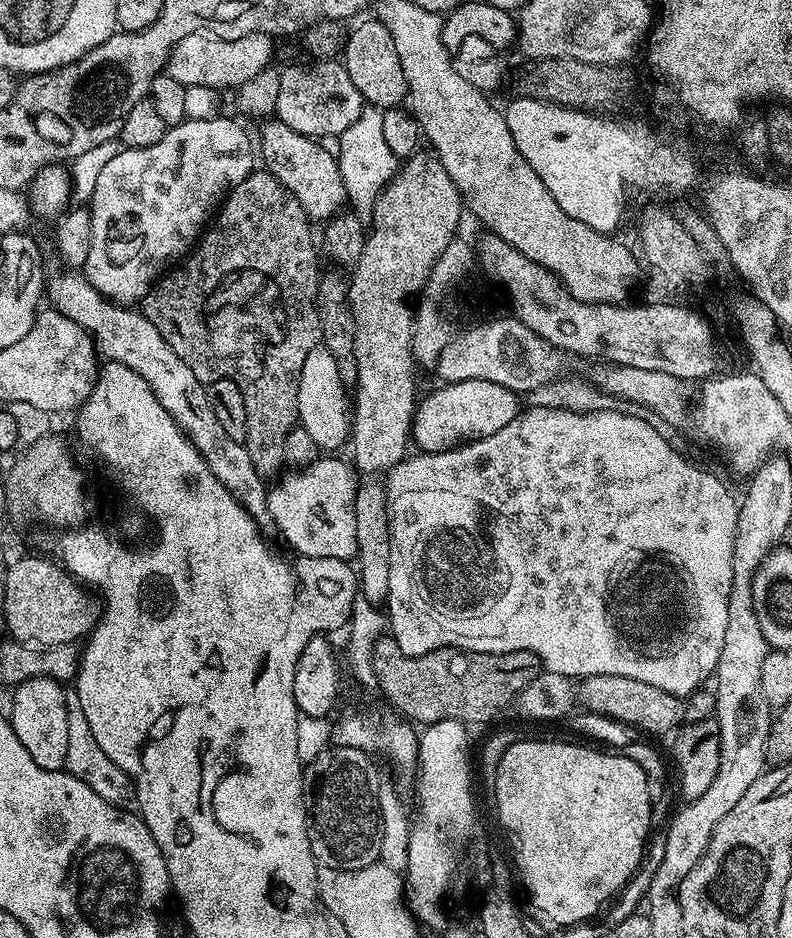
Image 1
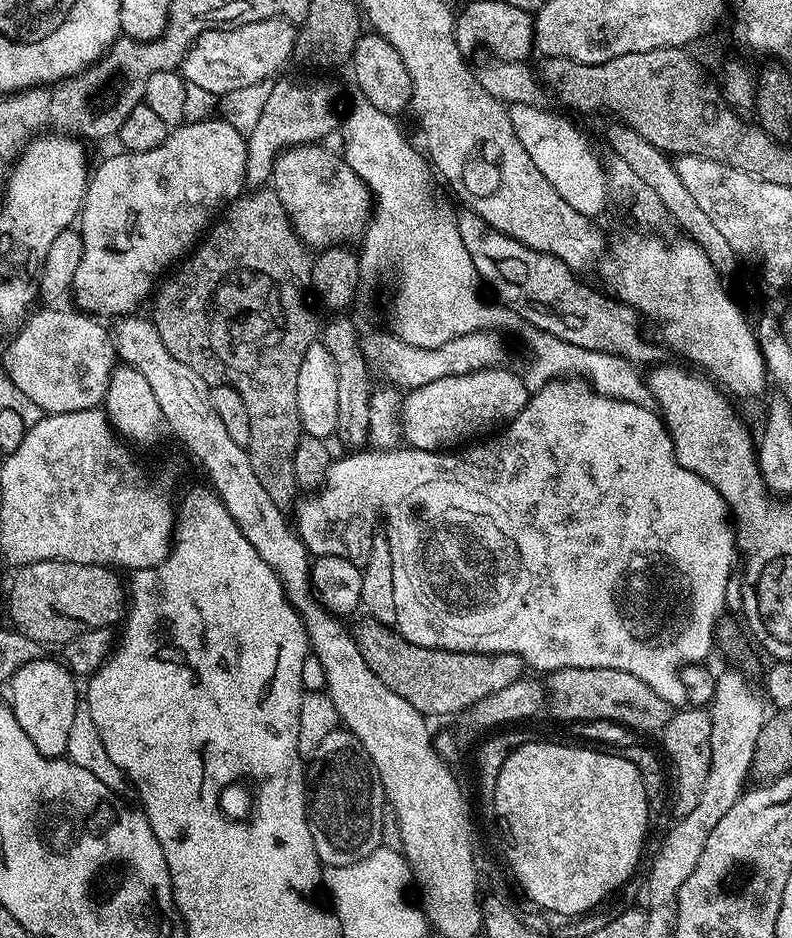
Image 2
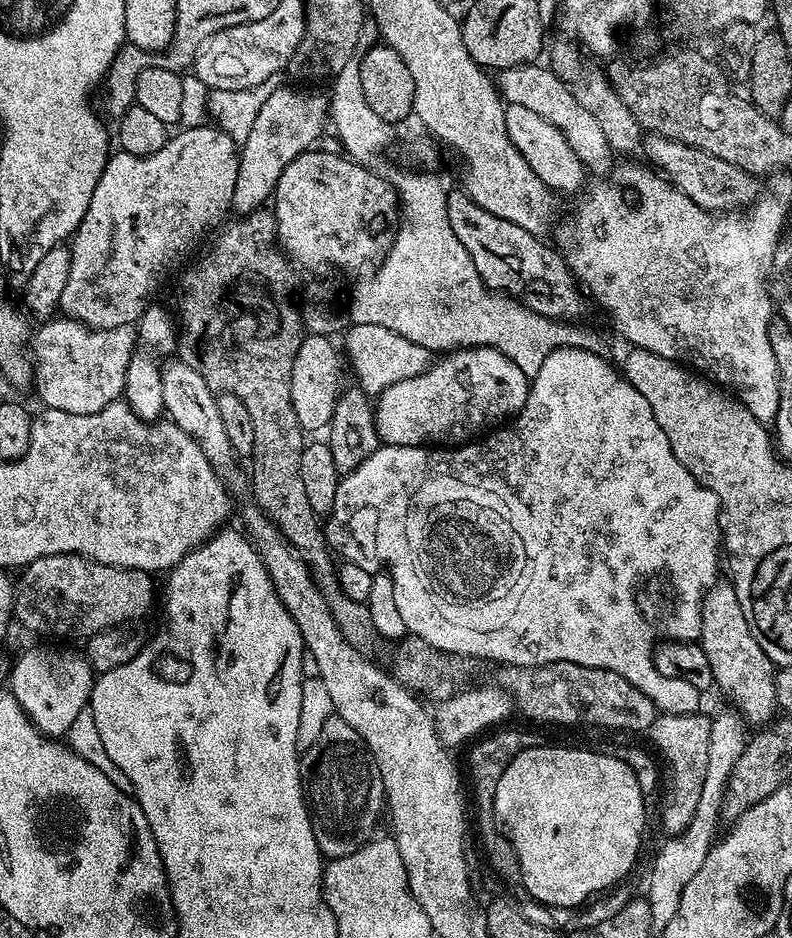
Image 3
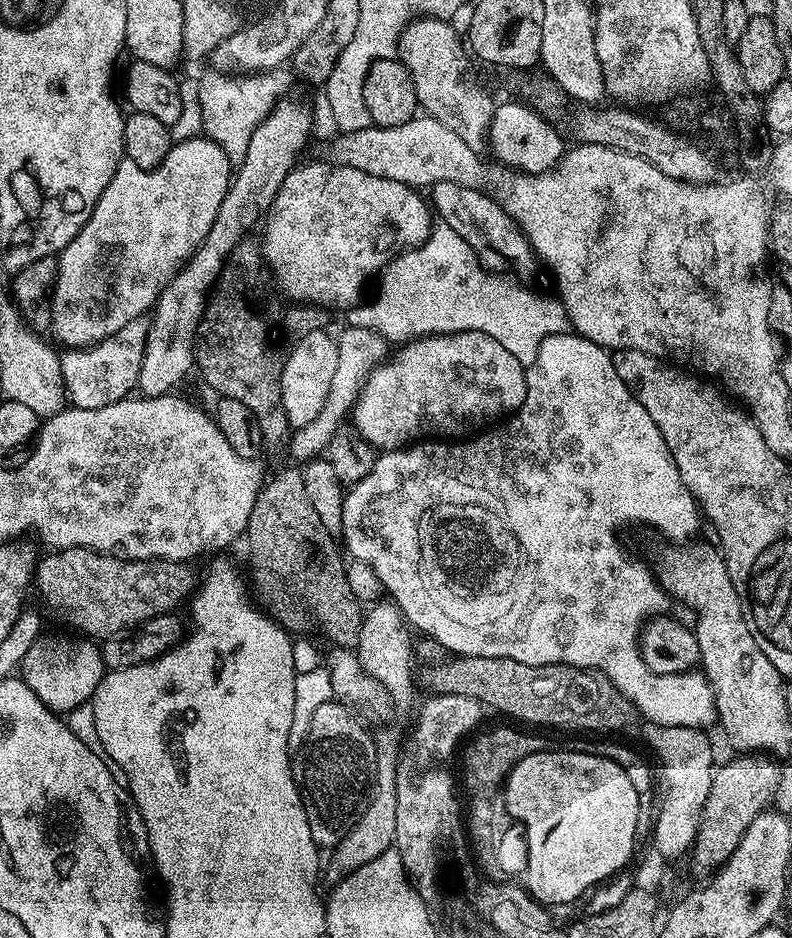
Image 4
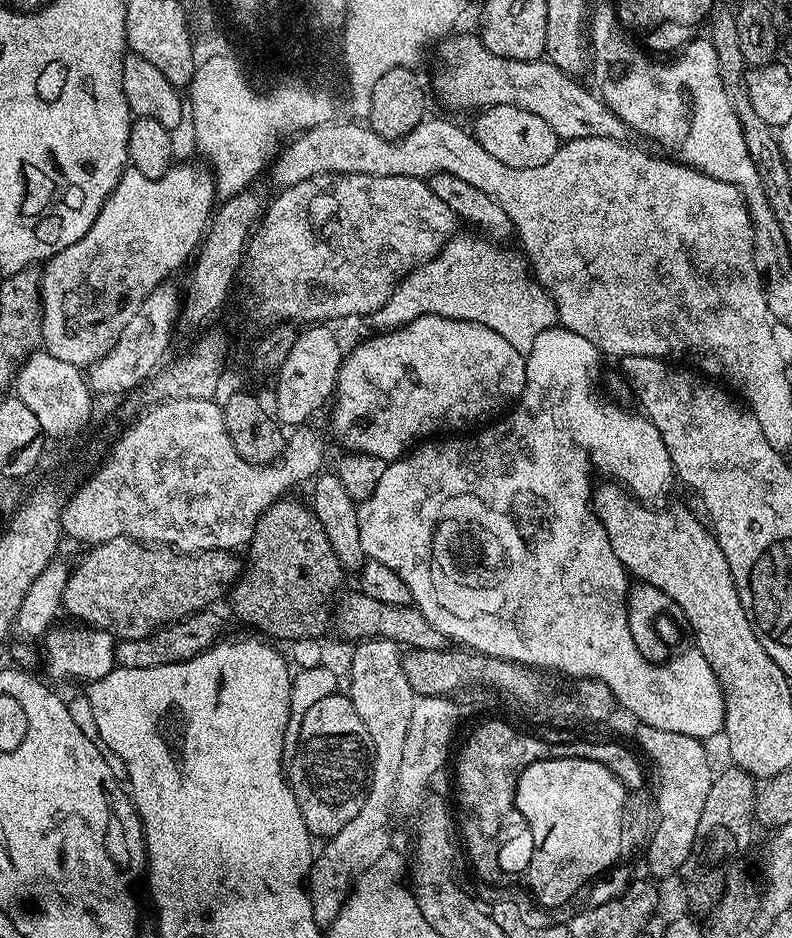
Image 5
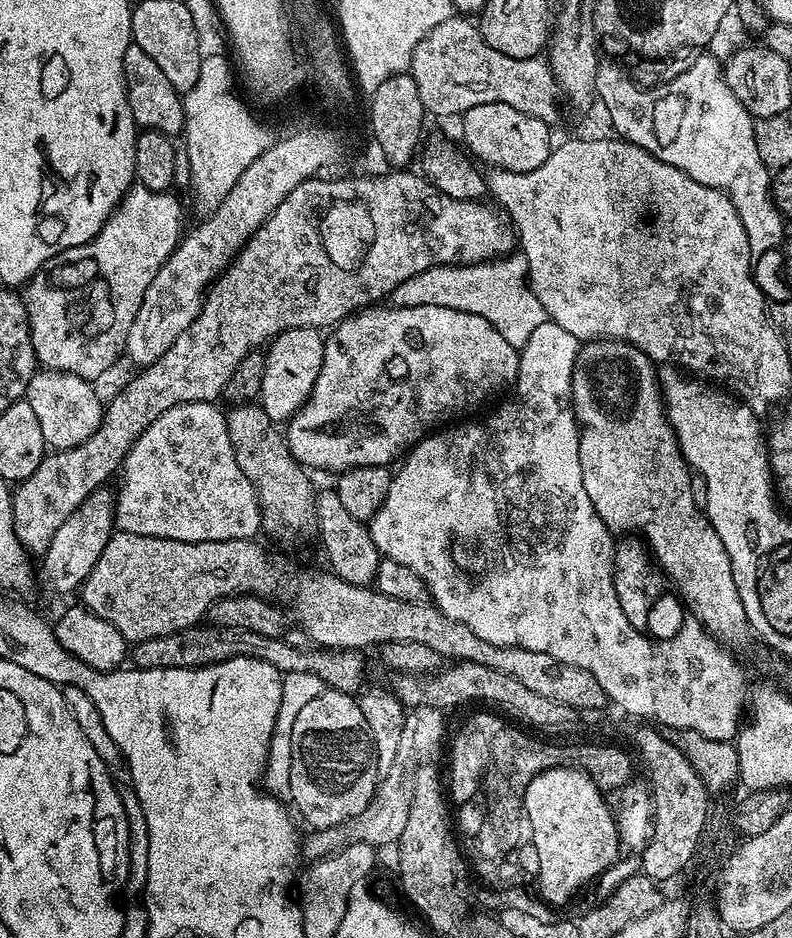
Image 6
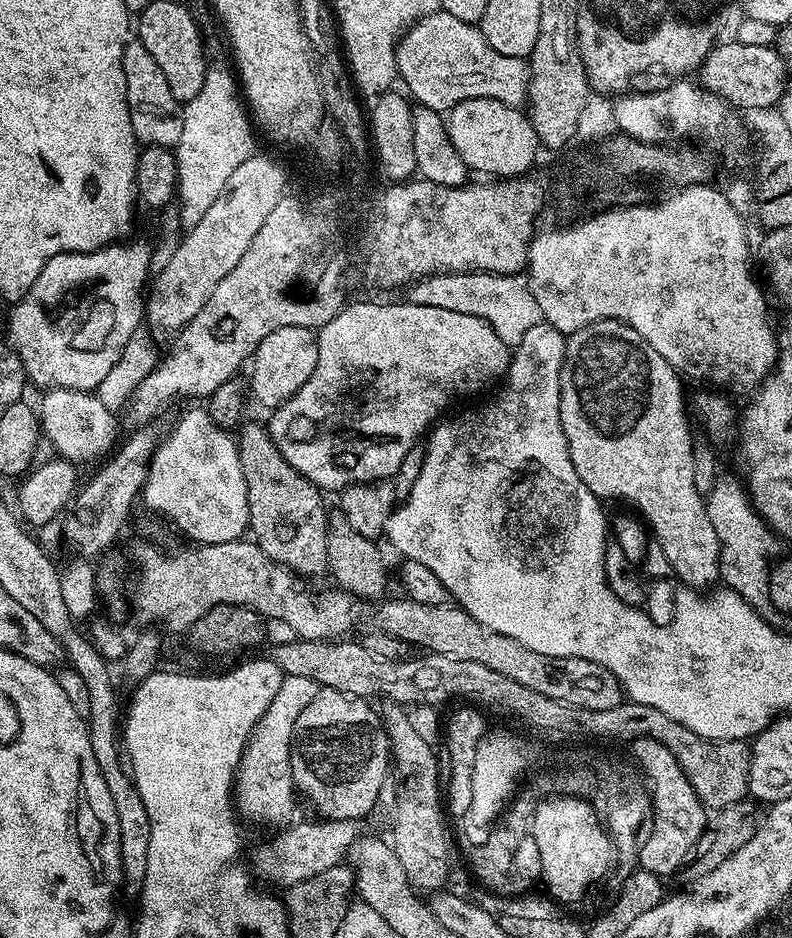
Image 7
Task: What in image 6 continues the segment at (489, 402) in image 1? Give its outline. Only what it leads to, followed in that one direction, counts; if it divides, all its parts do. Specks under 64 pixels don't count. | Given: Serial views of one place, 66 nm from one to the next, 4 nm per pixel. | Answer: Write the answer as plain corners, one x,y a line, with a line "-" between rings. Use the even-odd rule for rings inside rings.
384,306
361,308
353,316
347,316
345,320
340,321
327,333
324,341
322,370
318,374
318,382
314,382
314,390
308,401
293,414
291,420
287,421
286,424
288,449
292,451
298,463
304,465
305,469
321,468
324,472
339,474
349,472
351,468
361,468
362,466
391,465
393,463
391,460
396,455
399,457
409,446
424,439
437,425
444,426
457,418
467,417
464,416
467,412
482,407
491,396
498,395
503,388
505,390
511,389
516,383
518,362
520,361
519,351
514,346
510,346
510,342
506,342
506,338
502,338
502,334
498,334
498,330
494,330
494,326
490,326
490,322
486,322
486,318
462,310
450,310
450,306
380,307

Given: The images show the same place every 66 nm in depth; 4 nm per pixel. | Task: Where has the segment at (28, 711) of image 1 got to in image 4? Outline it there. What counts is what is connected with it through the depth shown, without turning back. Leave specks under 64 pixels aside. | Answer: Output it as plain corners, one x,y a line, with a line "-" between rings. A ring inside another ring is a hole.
39,635
30,650
26,651
18,669
26,686
30,686
41,702
57,714
73,712
79,704
89,703
106,671
100,653
101,645
88,638
72,636

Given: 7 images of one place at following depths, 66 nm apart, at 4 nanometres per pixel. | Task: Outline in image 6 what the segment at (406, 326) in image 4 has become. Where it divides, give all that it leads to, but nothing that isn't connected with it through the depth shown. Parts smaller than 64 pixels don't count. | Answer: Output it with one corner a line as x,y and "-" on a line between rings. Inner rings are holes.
509,254
483,264
443,264
431,268
402,282
393,290
390,300
398,308
450,306
450,310
478,314
517,350
524,348
530,334
548,319
542,302
538,302
528,285
528,263
522,254

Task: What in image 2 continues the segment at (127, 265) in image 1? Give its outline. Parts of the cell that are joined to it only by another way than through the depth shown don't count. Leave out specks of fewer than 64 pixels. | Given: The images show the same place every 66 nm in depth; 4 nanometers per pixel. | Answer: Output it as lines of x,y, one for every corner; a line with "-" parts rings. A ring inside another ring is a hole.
216,118
179,125
154,150
117,153
106,157
97,168
95,165
78,217
84,249
71,295
76,296
77,309
100,318
133,315
139,309
136,307
153,295
158,284
156,276
163,277
207,233
222,205
237,200
246,188
247,152
216,152

